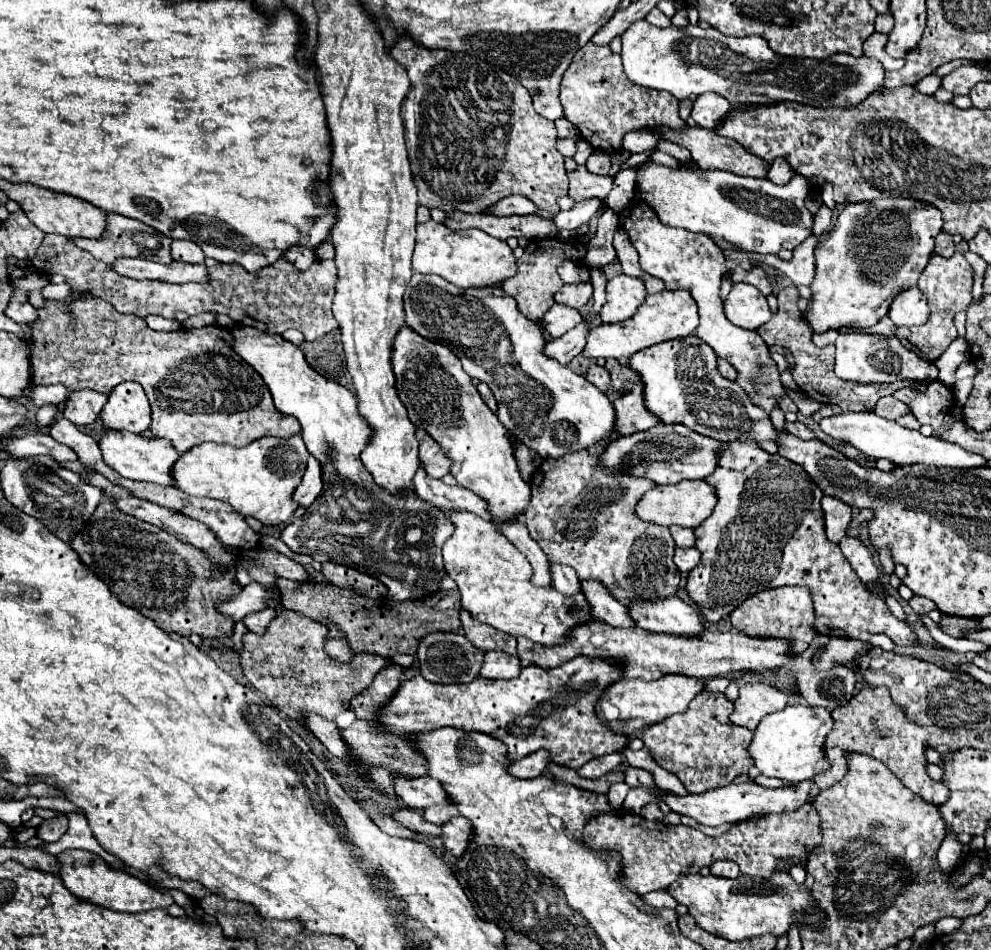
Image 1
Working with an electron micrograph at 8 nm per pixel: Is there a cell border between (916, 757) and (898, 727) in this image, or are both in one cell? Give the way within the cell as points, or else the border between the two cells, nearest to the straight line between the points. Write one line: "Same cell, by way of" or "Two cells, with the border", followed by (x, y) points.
Same cell, by way of (912, 743)

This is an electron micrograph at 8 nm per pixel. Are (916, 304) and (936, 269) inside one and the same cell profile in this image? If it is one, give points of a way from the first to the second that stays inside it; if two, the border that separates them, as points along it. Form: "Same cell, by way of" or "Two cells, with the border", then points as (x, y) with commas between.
Two cells, with the border (906, 330), (915, 326), (925, 325), (931, 315), (928, 300), (917, 286)

